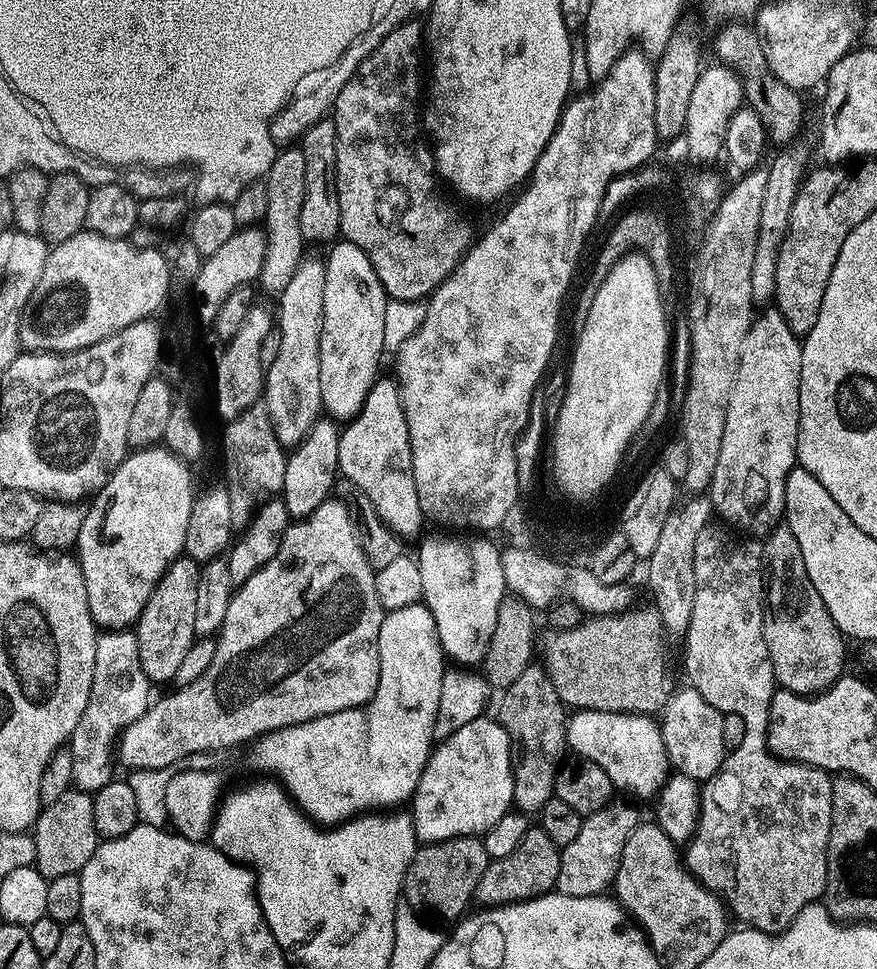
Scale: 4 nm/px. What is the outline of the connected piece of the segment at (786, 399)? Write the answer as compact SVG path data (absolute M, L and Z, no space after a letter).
M769 306L761 316L759 313L753 319L750 330L746 334L746 342L742 342L738 374L734 378L734 390L730 394L730 404L726 411L722 448L719 451L719 457L711 465L710 499L715 515L721 516L725 520L723 523L729 529L740 534L747 534L749 537L767 537L772 529L784 520L786 478L790 470L798 464L796 447L800 429L798 394L802 374L801 343L801 337L793 334L786 318L775 306Z

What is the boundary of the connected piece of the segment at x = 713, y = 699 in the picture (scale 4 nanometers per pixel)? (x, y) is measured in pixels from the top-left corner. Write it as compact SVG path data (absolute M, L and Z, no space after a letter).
M709 526L698 534L698 542L694 542L694 578L696 579L696 593L694 594L694 610L690 614L690 626L686 630L688 636L684 640L684 672L688 675L687 683L710 706L714 706L724 714L738 714L745 723L745 738L742 744L724 757L722 766L710 779L703 781L700 789L700 817L696 823L696 833L687 841L688 853L682 856L683 863L693 880L696 880L702 889L707 889L712 896L719 898L726 905L727 911L732 912L740 919L741 925L757 928L767 934L781 934L794 922L794 918L807 904L817 903L823 897L828 881L828 843L830 842L830 802L832 801L833 777L818 768L811 768L809 764L798 764L795 760L781 760L768 748L768 711L772 701L772 693L777 687L776 679L772 673L772 663L766 650L764 637L764 617L766 615L766 564L762 559L759 547L744 538L737 538L731 531L723 527Z

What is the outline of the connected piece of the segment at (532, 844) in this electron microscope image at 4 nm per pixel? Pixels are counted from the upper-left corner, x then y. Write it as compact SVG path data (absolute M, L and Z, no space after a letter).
M529 826L522 842L518 842L518 847L506 854L506 858L489 860L485 873L478 882L475 903L484 908L501 908L503 904L517 904L544 896L555 889L559 865L560 849L554 842L550 842L546 830L538 826Z

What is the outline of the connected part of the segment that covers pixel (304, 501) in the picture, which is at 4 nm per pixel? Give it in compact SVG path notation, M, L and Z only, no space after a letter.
M321 418L314 422L310 431L303 433L300 445L291 449L286 466L286 482L282 499L288 510L289 517L309 516L322 506L332 495L332 487L338 481L338 442L340 441L341 425L332 418Z

